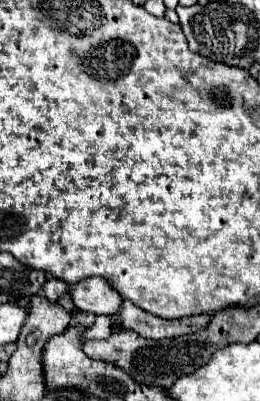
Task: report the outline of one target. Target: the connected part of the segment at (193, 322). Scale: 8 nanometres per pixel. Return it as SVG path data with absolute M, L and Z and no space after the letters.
M122 301L122 309L118 311L116 317L120 319L120 327L152 339L178 337L180 333L194 333L212 321L212 315L194 315L178 321L166 321L166 319L148 315L146 311L142 311L130 301Z

